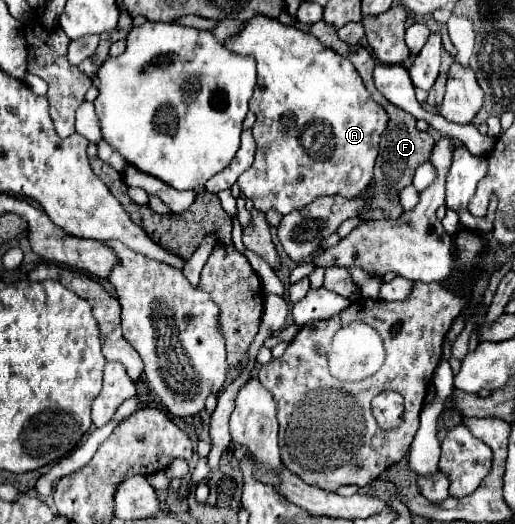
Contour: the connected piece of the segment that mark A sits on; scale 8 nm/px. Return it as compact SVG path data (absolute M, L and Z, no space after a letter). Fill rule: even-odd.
M255 17L251 21L245 23L245 29L231 37L225 47L229 49L235 49L235 53L243 53L243 55L253 55L255 61L257 61L257 85L255 85L255 91L249 99L249 109L257 115L257 121L253 125L253 135L255 135L255 141L257 141L257 155L255 155L255 161L253 165L237 179L239 187L241 187L241 193L253 201L255 209L261 209L261 211L269 211L271 207L277 209L279 213L291 213L291 211L299 211L303 209L305 205L309 205L311 201L315 201L317 197L321 195L341 195L341 197L355 197L357 193L361 193L365 189L365 185L369 185L369 181L373 179L373 167L375 167L375 161L377 161L377 153L379 153L379 137L381 133L385 131L387 127L387 113L381 105L377 105L369 91L365 89L359 73L355 71L355 67L351 65L349 59L337 55L335 51L327 49L321 41L317 41L313 35L309 33L303 33L291 25L281 25L279 21L275 19L269 19L269 17Z

